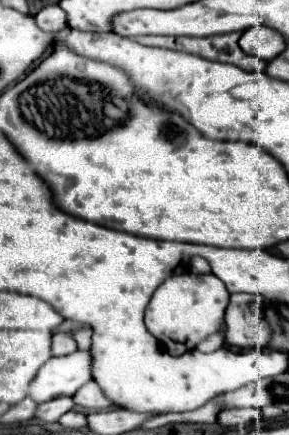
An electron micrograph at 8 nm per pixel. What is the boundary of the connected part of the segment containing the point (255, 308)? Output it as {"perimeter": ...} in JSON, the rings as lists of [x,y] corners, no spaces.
{"perimeter":[[[231,294],[225,313],[225,343],[231,347],[265,349],[271,339],[271,327],[263,319],[267,300],[261,295]]]}

